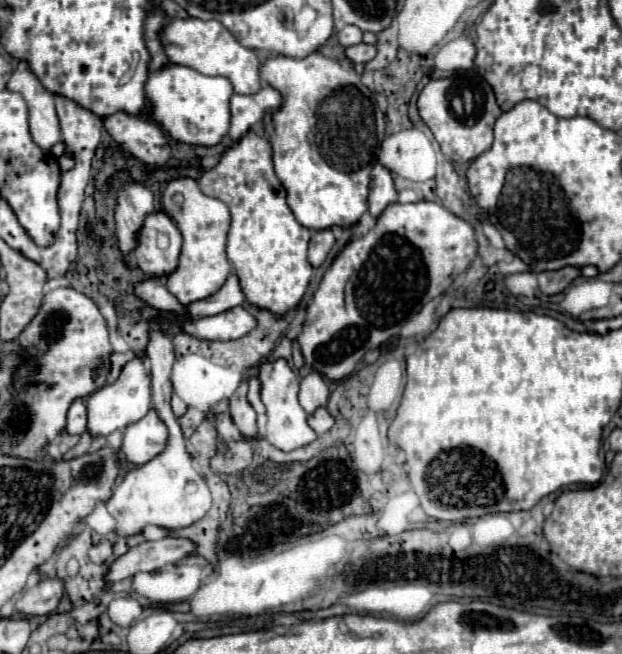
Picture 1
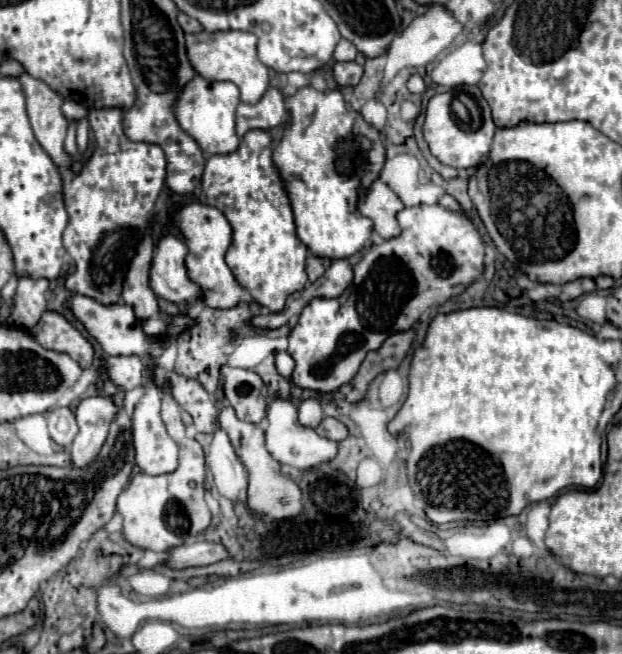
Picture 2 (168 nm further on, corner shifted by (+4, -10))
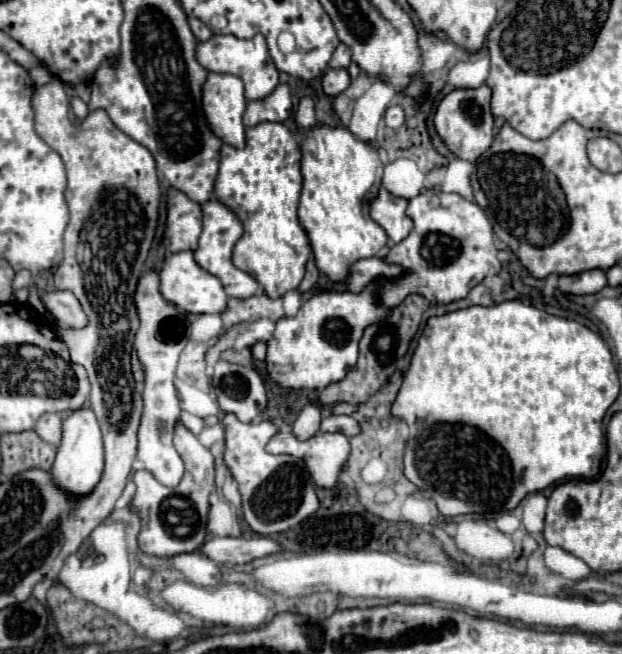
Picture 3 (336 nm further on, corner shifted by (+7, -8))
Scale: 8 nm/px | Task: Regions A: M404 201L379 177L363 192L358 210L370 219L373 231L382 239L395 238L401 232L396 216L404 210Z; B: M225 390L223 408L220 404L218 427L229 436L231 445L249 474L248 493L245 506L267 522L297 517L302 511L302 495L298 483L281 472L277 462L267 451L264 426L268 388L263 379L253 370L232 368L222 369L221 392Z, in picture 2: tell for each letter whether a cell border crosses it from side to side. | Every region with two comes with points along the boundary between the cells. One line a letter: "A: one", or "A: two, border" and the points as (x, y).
A: one
B: two, border (224, 401), (234, 409), (241, 419), (262, 424)

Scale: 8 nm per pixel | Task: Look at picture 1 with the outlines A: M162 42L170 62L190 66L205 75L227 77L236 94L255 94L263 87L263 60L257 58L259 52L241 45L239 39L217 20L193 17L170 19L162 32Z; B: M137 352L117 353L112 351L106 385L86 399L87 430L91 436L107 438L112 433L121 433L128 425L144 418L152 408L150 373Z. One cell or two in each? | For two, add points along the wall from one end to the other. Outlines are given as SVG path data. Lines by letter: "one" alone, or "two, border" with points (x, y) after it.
A: one
B: two, border (137, 356), (133, 357), (120, 370), (112, 382), (106, 383)

